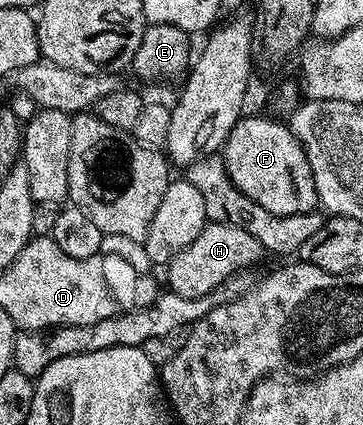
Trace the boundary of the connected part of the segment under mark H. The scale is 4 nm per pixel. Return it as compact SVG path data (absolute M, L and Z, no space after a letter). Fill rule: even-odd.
M210 221L196 235L196 239L176 259L172 259L165 266L166 281L169 292L176 295L184 295L184 299L200 299L204 295L221 289L232 277L237 277L243 271L250 271L258 260L264 257L264 250L260 239L248 235L241 227L232 227L228 223L216 223Z

